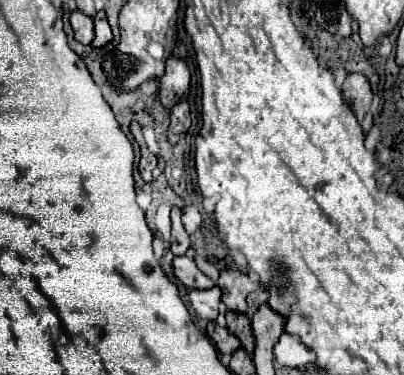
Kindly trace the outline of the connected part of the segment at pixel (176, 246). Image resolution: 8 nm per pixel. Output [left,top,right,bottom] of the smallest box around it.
[170,208,190,256]

